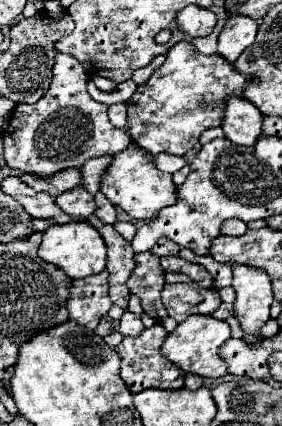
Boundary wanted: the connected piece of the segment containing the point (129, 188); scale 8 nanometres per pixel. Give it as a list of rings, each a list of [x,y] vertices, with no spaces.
[[[130,144],[126,150],[122,150],[112,158],[110,166],[104,172],[100,192],[106,194],[106,198],[114,206],[120,206],[130,218],[140,218],[140,220],[156,218],[164,206],[174,204],[178,198],[172,176],[158,170],[154,166],[154,160],[136,144]]]

